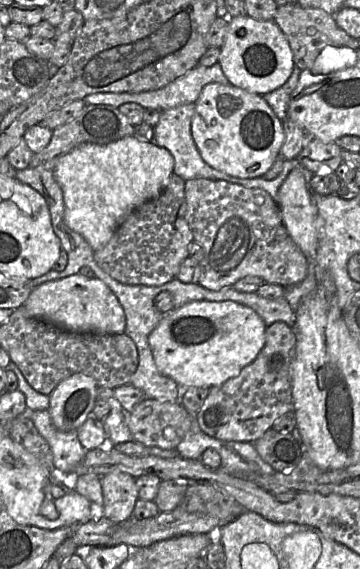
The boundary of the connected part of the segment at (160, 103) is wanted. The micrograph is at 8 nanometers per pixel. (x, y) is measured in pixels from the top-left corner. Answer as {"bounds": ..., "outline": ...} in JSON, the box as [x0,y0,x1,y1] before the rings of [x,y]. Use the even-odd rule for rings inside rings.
{"bounds":[82,63,299,202],"outline":[[[218,63],[210,67],[197,65],[194,68],[190,69],[183,76],[157,90],[138,93],[99,92],[89,94],[82,100],[87,104],[104,104],[114,107],[118,107],[124,103],[137,103],[142,105],[144,108],[154,108],[161,111],[161,116],[157,124],[154,126],[154,135],[152,142],[157,146],[167,149],[173,155],[173,174],[178,175],[185,180],[224,180],[230,183],[239,184],[247,188],[259,188],[266,191],[272,197],[272,199],[277,202],[277,195],[280,186],[286,179],[287,175],[291,172],[291,170],[295,167],[299,167],[296,160],[283,160],[283,170],[279,173],[279,175],[272,180],[265,180],[262,177],[234,177],[212,168],[202,159],[191,135],[191,121],[195,112],[195,102],[198,100],[202,89],[210,83],[229,84],[227,77],[224,75],[221,66]]]}

